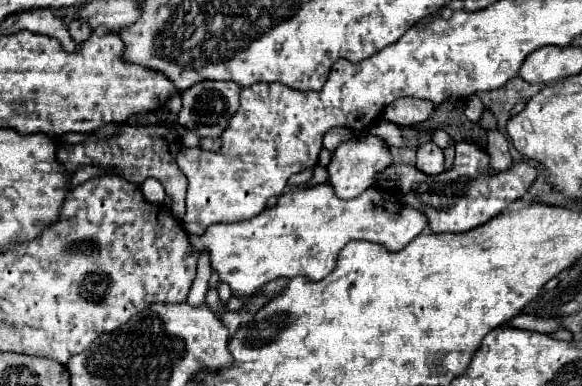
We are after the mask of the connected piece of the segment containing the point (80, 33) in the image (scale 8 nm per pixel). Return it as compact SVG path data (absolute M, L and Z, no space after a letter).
M75 17L75 19L69 23L69 33L71 33L71 37L75 39L75 43L85 41L85 37L89 37L91 31L93 31L91 25L89 25L87 21L83 21L83 19L77 19L77 17Z

